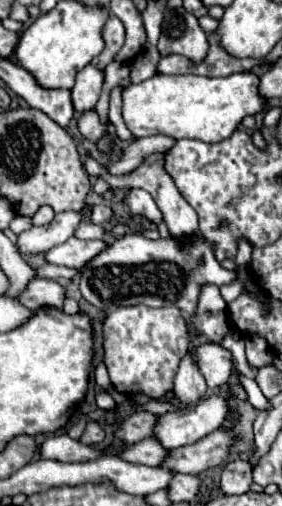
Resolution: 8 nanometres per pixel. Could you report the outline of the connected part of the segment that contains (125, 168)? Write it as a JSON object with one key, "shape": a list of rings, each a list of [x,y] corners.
{"shape":[[[162,134],[132,140],[132,142],[128,144],[128,148],[124,150],[122,158],[114,160],[114,162],[108,166],[108,172],[112,172],[112,174],[128,174],[128,172],[132,172],[138,164],[142,164],[142,160],[144,160],[148,154],[168,152],[168,150],[174,146],[174,142],[176,142],[174,138],[162,136]]]}

